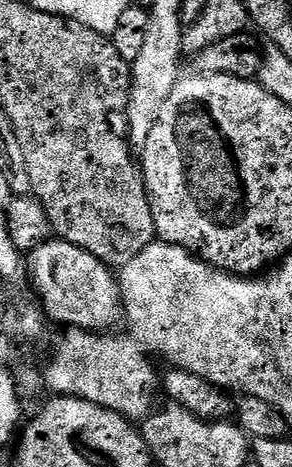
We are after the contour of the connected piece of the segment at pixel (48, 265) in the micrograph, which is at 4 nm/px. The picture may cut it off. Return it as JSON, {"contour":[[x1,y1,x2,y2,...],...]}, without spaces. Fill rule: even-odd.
{"contour":[[52,239,42,241,29,253,29,285,35,288,38,304,48,318,61,321,64,326,92,331,115,331,124,324,123,296,119,290,119,278,112,266,106,265,100,257,77,247,68,241]]}

